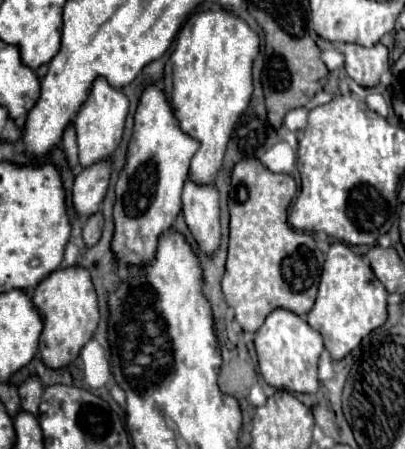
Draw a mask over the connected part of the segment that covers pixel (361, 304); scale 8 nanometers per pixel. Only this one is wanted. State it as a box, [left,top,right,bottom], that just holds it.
[306,241,388,361]

